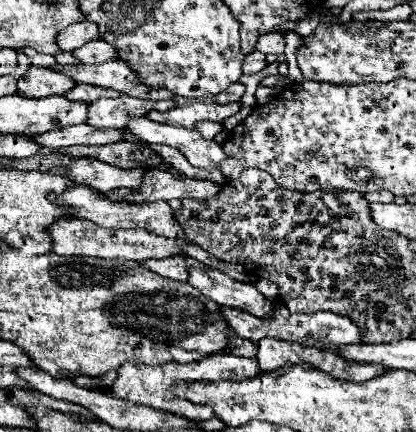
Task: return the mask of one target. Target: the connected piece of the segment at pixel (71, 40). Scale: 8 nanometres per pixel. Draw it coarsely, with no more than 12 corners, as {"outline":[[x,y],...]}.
{"outline":[[91,21],[69,25],[57,35],[63,51],[99,39]]}

